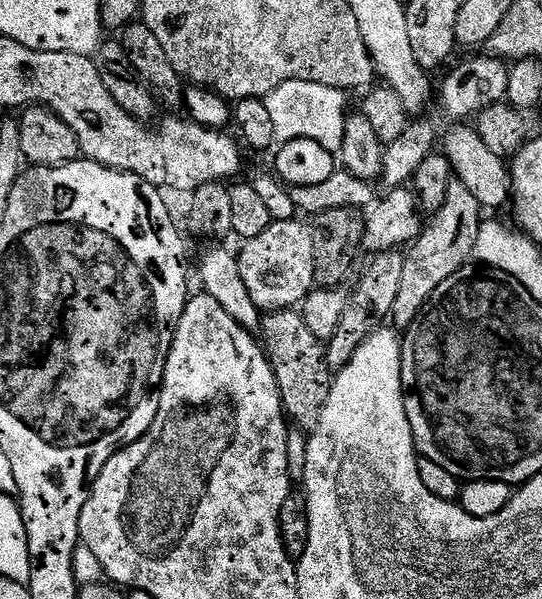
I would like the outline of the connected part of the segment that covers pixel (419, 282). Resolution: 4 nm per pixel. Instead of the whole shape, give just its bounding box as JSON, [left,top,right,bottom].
[392,181,484,332]

